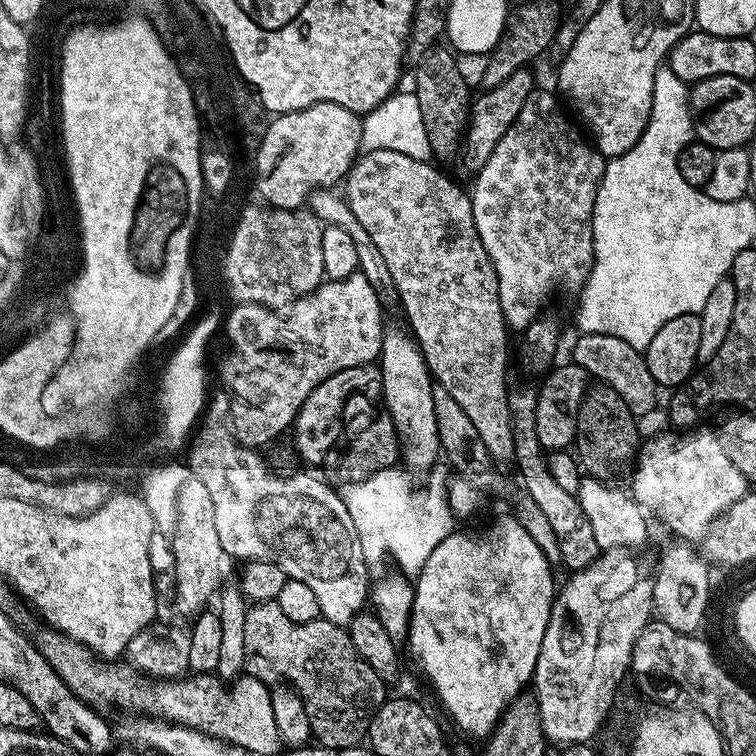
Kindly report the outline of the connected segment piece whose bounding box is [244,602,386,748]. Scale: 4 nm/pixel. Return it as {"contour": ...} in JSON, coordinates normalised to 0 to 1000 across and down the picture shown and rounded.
{"contour":[[[339,796],[325,812],[325,849],[323,851],[323,889],[356,907],[380,902],[397,919],[405,944],[410,950],[413,972],[419,985],[431,989],[470,989],[487,972],[495,944],[511,925],[511,906],[481,872],[468,860],[459,835],[451,827],[431,819],[390,825],[373,812],[364,796]]]}

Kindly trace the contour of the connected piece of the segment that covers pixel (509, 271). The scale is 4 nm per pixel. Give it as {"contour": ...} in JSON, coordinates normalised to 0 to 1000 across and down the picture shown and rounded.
{"contour":[[[713,119],[700,122],[696,135],[690,135],[690,147],[687,148],[685,156],[680,156],[680,167],[675,167],[675,172],[669,172],[669,177],[664,177],[664,188],[659,188],[659,193],[653,193],[653,204],[648,204],[643,220],[638,220],[634,228],[628,229],[626,238],[630,239],[626,241],[624,249],[622,247],[627,299],[632,299],[632,315],[638,315],[638,325],[643,325],[643,336],[651,344],[659,368],[659,394],[664,399],[664,415],[667,425],[677,437],[683,437],[683,434],[684,437],[696,435],[709,423],[716,422],[718,413],[714,411],[718,410],[720,401],[734,386],[766,388],[767,382],[772,380],[772,374],[778,372],[778,364],[786,347],[783,284],[786,283],[786,267],[791,257],[791,246],[796,241],[802,208],[795,201],[788,200],[787,194],[775,184],[774,176],[761,163],[757,165],[751,160],[753,149],[750,147],[746,149],[741,144],[742,134],[738,131],[737,123],[731,122],[713,122]]]}

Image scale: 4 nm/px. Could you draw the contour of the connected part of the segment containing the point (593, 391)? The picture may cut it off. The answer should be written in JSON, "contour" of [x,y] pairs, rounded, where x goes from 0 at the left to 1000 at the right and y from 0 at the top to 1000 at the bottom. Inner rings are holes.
{"contour":[[[788,505],[778,515],[772,524],[770,537],[765,542],[765,563],[762,565],[761,597],[765,599],[765,612],[776,628],[787,635],[800,638],[813,636],[813,630],[820,630],[840,615],[841,604],[847,597],[849,575],[841,567],[843,552],[817,526],[807,511]]]}

